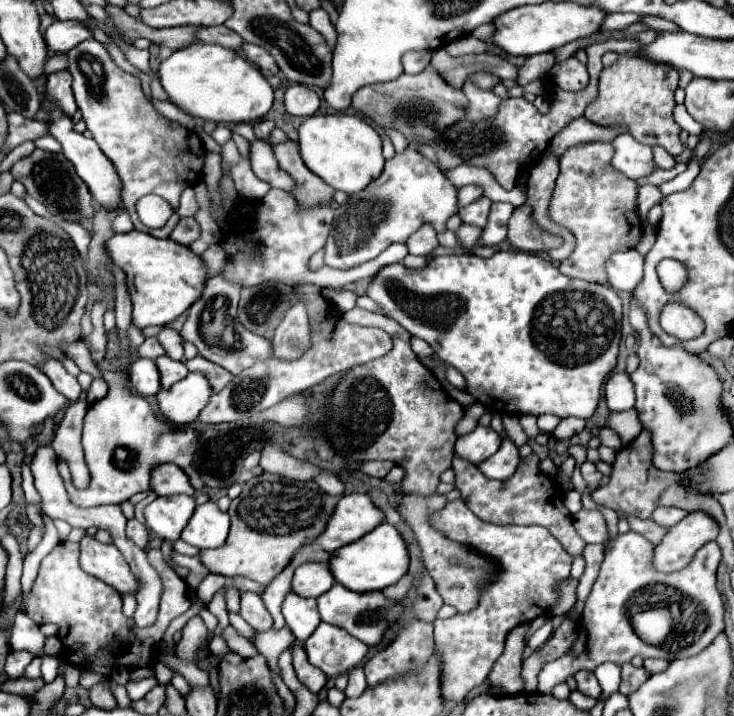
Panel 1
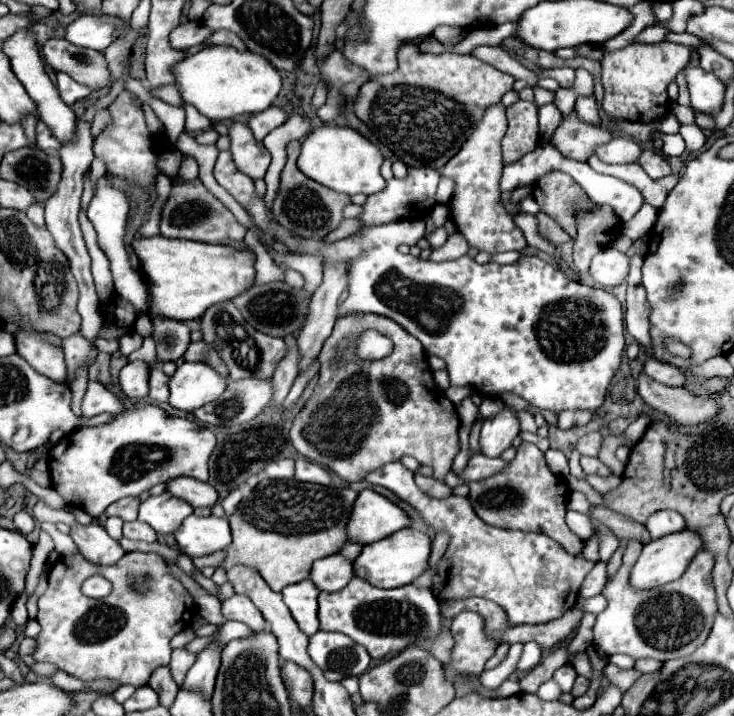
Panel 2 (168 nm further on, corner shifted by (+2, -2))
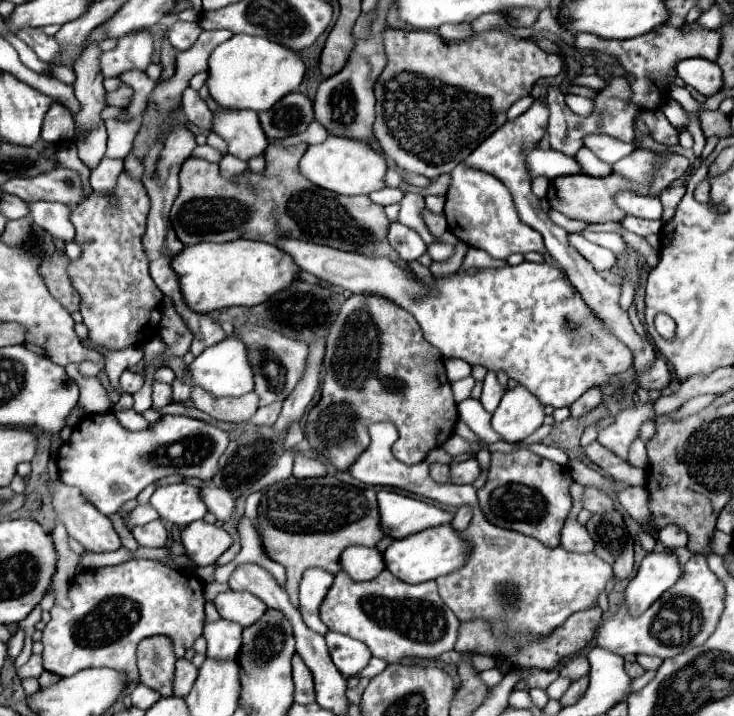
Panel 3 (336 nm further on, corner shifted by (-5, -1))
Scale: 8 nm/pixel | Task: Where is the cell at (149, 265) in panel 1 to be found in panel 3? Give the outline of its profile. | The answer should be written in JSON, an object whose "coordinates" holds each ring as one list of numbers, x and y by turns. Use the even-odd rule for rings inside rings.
{"coordinates":[[250,239,186,247,180,255,176,255,172,267,176,273,180,273,184,299,196,313,212,313,232,305,252,307,264,303,274,293,286,289,300,275,300,267,286,251,278,249,276,245]]}

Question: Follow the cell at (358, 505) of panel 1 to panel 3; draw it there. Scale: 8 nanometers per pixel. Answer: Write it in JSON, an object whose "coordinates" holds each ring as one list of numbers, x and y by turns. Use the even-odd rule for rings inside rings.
{"coordinates":[[378,491,378,505,384,531,394,539,402,539,428,527,450,523,454,519,452,511,444,511,440,507,394,491]]}

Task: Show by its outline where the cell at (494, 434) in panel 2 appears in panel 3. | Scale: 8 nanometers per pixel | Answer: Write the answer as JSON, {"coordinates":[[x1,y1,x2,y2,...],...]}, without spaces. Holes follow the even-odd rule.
{"coordinates":[[524,385,508,389,492,415,492,427,508,443,524,441,544,421,544,405]]}

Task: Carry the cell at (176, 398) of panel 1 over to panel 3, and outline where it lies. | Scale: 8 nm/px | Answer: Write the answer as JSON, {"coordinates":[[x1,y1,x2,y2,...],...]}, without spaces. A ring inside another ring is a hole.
{"coordinates":[[228,335,224,341,208,347,202,355,198,355,194,363,188,367,188,379,186,381,176,379,172,383,172,399,176,403,184,403,186,399,190,399,192,385,200,385,216,397,224,397,224,395,240,397,244,393,254,391,254,369,248,359,248,349,238,335]]}

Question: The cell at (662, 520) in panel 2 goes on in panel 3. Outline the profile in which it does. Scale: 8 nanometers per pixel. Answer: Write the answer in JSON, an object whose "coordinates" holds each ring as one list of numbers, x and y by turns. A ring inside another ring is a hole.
{"coordinates":[[672,525,672,527,662,527,658,531,658,541,668,547,668,551,674,551,674,549,680,549,680,547,686,547,686,541,688,541,688,535,684,535,684,531,680,531,680,527]]}

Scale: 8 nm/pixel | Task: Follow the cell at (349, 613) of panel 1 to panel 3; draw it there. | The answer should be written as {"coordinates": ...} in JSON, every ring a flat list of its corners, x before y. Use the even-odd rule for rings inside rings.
{"coordinates":[[388,569,372,581,354,581,340,571,332,591,328,591,320,605,320,617,330,631,366,643,372,655,386,663,398,663,402,657,436,659,454,649,460,627,452,609,440,599,436,581,410,585,396,579]]}

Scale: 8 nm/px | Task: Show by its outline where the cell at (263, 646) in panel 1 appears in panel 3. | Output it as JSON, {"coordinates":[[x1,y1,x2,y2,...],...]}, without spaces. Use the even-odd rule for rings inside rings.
{"coordinates":[[218,619,212,623,204,623,204,633,208,641,208,657,234,657,242,645,242,627,238,623]]}

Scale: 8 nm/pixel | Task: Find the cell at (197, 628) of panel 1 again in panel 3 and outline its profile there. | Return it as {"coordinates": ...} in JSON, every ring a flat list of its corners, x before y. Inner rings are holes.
{"coordinates":[[178,659,176,661,176,673,174,673,174,695,176,697,186,697,196,681,198,669,186,661,186,659]]}

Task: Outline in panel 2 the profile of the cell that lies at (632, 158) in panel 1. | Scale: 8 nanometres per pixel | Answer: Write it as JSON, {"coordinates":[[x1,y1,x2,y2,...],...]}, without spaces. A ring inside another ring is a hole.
{"coordinates":[[613,136,607,144,597,148,595,156,599,156,607,164,637,164,641,156,641,146,635,140]]}

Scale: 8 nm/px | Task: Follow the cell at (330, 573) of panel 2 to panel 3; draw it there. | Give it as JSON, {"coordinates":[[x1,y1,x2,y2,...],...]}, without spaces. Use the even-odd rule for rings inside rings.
{"coordinates":[[362,545,348,547,340,557,340,563,342,569,348,571,348,575,352,575,352,579,356,581,370,581,384,569,382,553,376,547,370,549]]}

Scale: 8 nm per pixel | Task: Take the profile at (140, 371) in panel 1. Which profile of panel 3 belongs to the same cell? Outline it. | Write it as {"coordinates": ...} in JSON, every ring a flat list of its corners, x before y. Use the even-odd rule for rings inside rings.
{"coordinates":[[124,371,122,377,120,377,120,391,124,393,136,393,140,387,142,387,144,379,138,375,138,373,132,373,132,371]]}

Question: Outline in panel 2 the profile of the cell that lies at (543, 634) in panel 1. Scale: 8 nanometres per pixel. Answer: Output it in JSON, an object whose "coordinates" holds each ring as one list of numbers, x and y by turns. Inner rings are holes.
{"coordinates":[[527,642,525,648,523,648,523,656,521,656,519,664,517,664,517,670,525,672,527,668,537,666,539,660,541,660,541,646,537,646,537,642]]}

